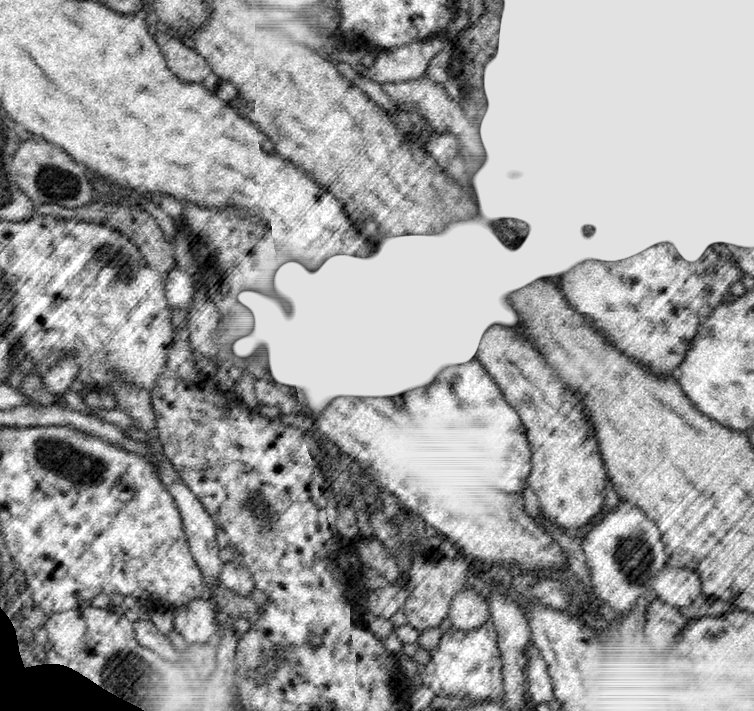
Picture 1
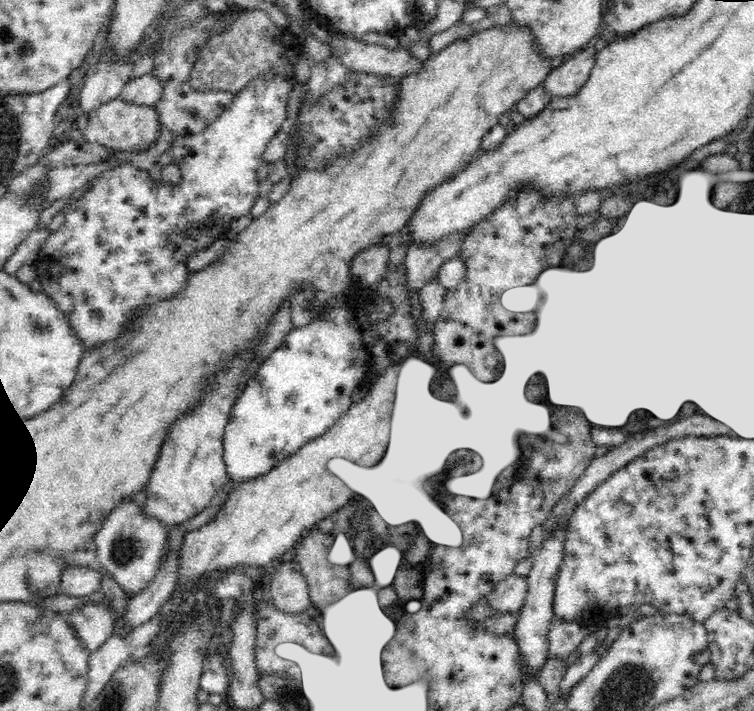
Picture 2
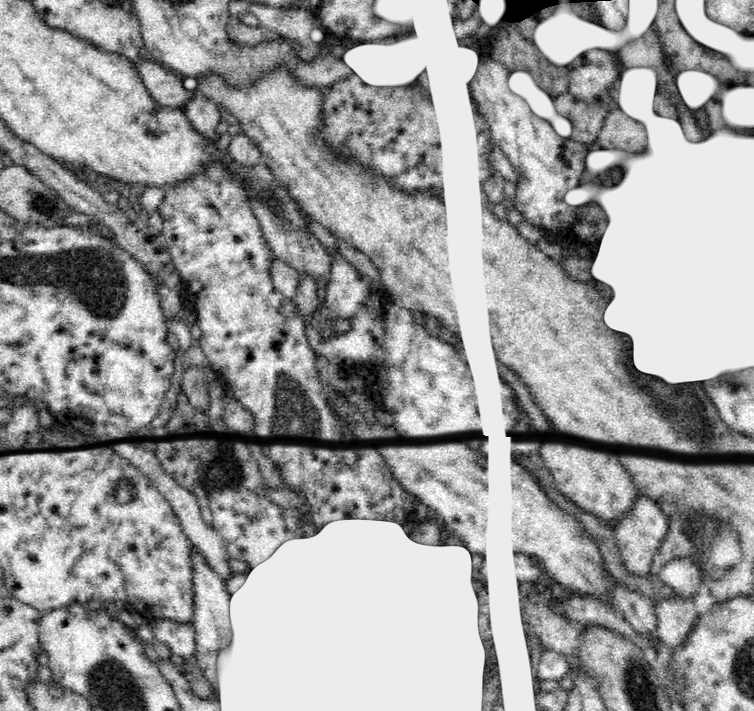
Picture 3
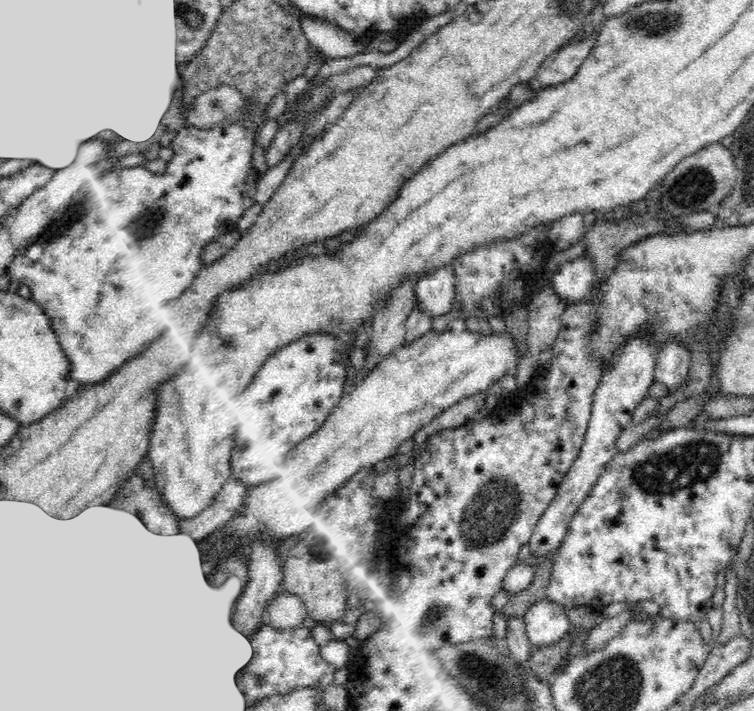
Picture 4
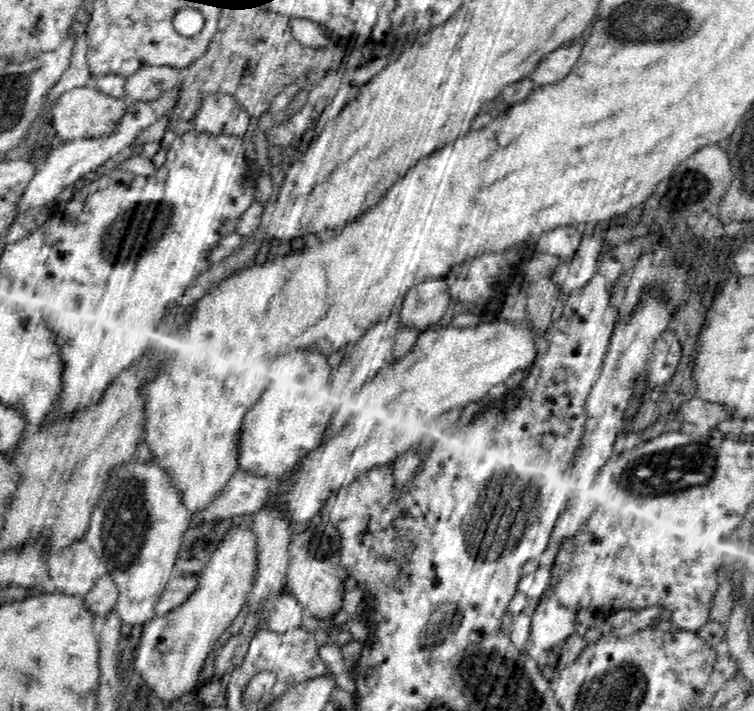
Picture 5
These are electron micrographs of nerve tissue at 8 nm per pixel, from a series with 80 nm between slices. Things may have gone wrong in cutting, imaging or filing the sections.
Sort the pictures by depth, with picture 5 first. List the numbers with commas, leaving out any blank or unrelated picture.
5, 4, 1, 2, 3

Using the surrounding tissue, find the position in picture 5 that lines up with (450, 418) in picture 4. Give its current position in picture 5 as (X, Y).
(445, 423)

